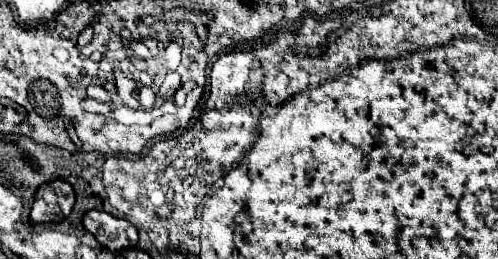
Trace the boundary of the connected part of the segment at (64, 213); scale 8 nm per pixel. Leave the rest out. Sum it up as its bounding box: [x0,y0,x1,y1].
[30,180,74,224]

